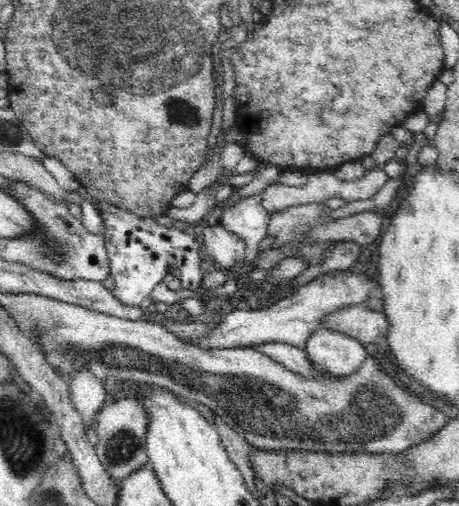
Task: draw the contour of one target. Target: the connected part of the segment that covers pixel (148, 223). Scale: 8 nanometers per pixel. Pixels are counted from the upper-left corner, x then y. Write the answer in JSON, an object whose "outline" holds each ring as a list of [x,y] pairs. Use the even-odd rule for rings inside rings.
{"outline":[[[100,202],[103,224],[105,224],[104,240],[106,250],[110,257],[110,272],[115,280],[115,289],[112,294],[120,299],[121,303],[129,307],[137,307],[145,297],[150,297],[151,291],[162,283],[163,278],[171,273],[174,268],[182,274],[182,288],[203,293],[202,303],[207,304],[213,300],[211,292],[205,292],[202,287],[203,273],[199,270],[201,257],[199,256],[199,244],[190,234],[181,228],[159,225],[155,218],[139,218],[129,210],[123,210],[119,206]]]}

